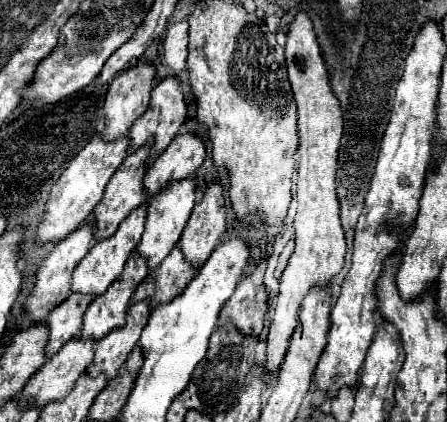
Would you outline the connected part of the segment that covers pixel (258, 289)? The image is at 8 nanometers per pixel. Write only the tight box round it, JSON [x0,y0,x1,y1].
[222,257,268,335]

